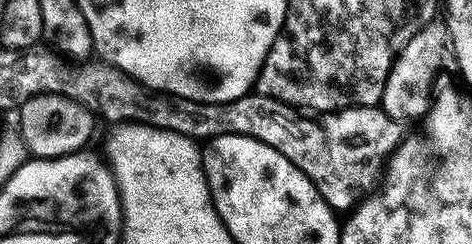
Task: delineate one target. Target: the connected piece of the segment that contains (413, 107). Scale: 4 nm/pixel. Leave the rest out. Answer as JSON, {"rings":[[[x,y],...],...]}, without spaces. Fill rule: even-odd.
{"rings":[[[431,22],[426,24],[408,42],[408,46],[402,52],[397,53],[394,59],[394,69],[388,74],[388,82],[384,86],[381,109],[393,120],[409,122],[419,116],[425,117],[429,113],[432,97],[435,95],[434,79],[441,74],[445,68],[453,69],[456,61],[454,59],[454,43],[450,28],[445,22]]]}

